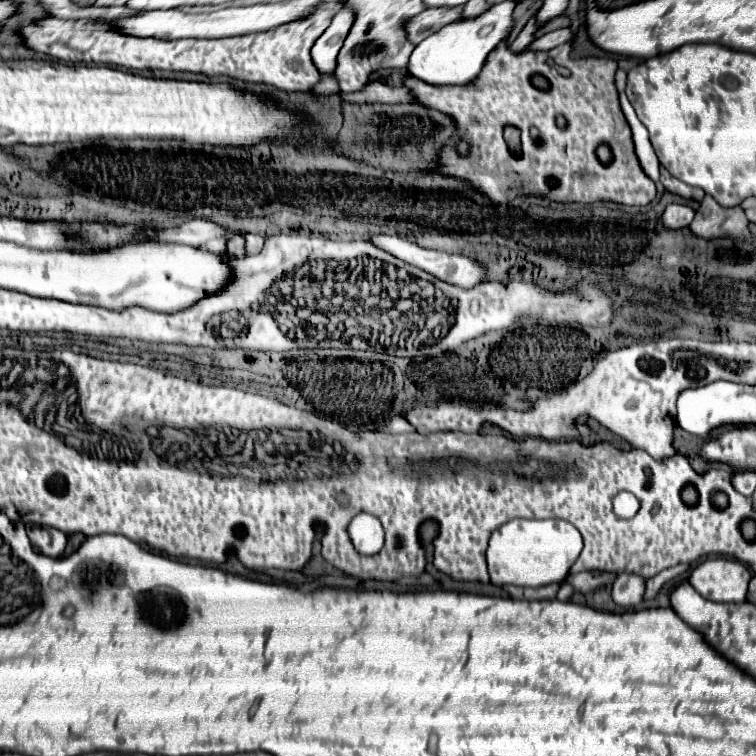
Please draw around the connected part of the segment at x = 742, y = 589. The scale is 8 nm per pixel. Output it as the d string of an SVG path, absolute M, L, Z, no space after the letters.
M710 559L700 563L690 573L694 589L716 603L740 603L746 599L746 589L752 573L732 559Z

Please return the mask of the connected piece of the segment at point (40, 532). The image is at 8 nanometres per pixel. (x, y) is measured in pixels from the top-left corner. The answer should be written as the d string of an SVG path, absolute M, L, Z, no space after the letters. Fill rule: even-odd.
M28 525L26 531L28 531L32 545L40 553L44 553L48 557L60 557L64 553L66 535L62 531L52 529L52 527L42 527L42 525Z

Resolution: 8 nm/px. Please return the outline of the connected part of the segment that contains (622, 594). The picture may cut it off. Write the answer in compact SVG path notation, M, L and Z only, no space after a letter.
M618 575L612 587L612 599L620 607L634 607L642 601L644 595L644 579L638 575Z

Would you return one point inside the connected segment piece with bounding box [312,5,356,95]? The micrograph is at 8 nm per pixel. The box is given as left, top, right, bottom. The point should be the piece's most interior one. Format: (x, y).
(326, 48)

